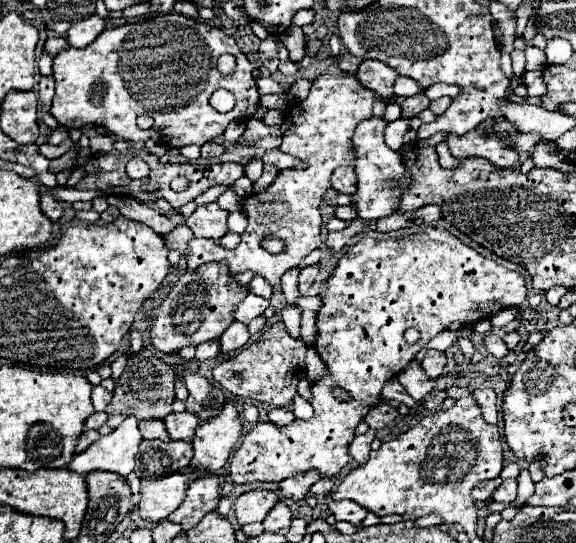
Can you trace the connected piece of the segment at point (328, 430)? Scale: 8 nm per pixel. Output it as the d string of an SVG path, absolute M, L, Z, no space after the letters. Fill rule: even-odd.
M428 228L424 234L412 238L362 238L358 244L346 250L346 254L338 260L330 276L320 284L318 296L324 304L318 310L316 352L326 362L328 374L312 382L314 416L310 420L294 420L290 426L284 428L278 428L272 422L258 422L232 452L232 480L238 484L280 482L288 476L306 472L310 468L318 468L322 478L336 476L342 470L342 466L346 466L352 460L348 454L348 444L354 438L354 428L368 414L368 410L380 402L380 390L386 380L398 376L416 358L416 354L452 322L472 326L478 320L492 318L496 312L504 308L522 306L526 294L526 280L520 272L508 270L498 262L484 258L444 228ZM408 328L416 328L422 334L416 344L408 344L404 340L404 330ZM334 386L348 390L352 400L340 402L338 398L334 398Z

